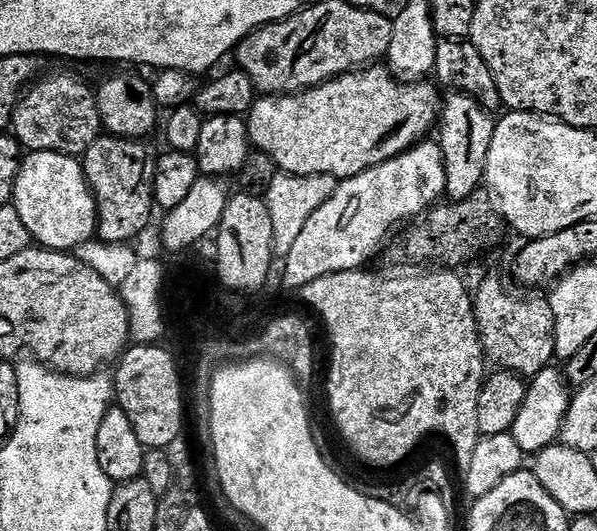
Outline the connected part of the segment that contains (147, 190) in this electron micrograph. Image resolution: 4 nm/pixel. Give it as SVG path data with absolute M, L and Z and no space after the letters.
M102 135L87 147L83 155L85 177L97 198L99 224L96 236L103 242L123 244L136 242L136 237L149 225L155 214L153 200L154 166L140 140L131 137Z

